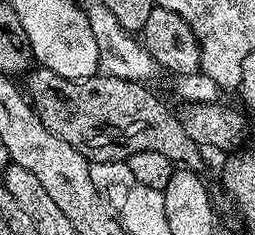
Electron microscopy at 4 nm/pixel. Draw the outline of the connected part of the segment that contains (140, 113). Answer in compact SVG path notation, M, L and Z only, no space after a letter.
M43 68L33 69L31 73L27 75L26 81L28 81L28 90L26 86L27 97L30 99L33 110L40 115L42 124L46 124L46 128L50 128L50 132L54 132L54 136L66 140L66 144L70 144L74 147L82 157L88 159L89 163L97 164L96 162L116 162L118 160L124 162L127 161L129 156L136 152L152 151L161 152L162 156L166 156L166 158L170 159L173 164L183 166L187 170L195 170L197 172L203 171L204 158L202 156L203 151L201 150L201 147L186 135L186 130L184 125L181 124L179 117L174 112L172 114L169 108L150 89L148 89L150 87L145 83L124 81L120 77L110 77L103 72L93 75L91 78L79 78L79 80L75 82L74 80L63 78L62 76L58 76L54 72L50 72Z

